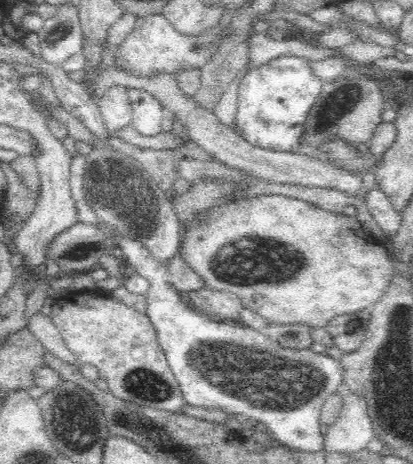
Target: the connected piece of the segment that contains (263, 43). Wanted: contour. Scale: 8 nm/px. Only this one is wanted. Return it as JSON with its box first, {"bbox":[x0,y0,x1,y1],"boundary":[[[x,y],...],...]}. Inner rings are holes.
{"bbox":[248,32,336,70],"boundary":[[[264,32],[254,34],[248,42],[250,42],[250,70],[260,68],[262,64],[276,60],[276,58],[284,58],[284,56],[296,56],[308,62],[336,56],[334,48],[316,46],[314,42],[304,42],[296,38],[286,38],[282,42],[276,42],[276,40],[266,38]]]}

